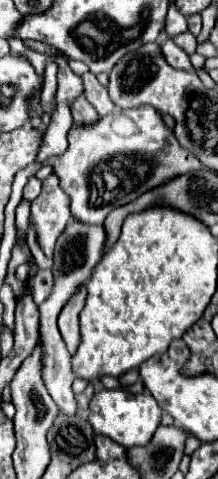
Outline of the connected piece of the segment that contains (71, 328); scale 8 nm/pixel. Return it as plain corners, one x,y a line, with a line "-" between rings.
86,286
80,288
80,292
66,304
66,308
60,312
60,318
58,318
58,328
60,328
60,334
62,334
64,342
68,344
70,356
74,356
76,348
80,346
78,314
80,314
80,310
84,306
84,300
86,300

